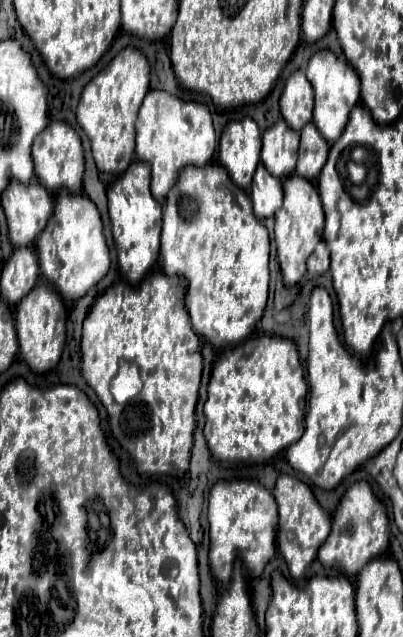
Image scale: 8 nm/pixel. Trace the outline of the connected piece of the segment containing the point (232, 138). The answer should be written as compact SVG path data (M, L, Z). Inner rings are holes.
M250 117L226 123L220 135L218 161L242 189L250 187L254 169L260 163L260 139L260 129Z

